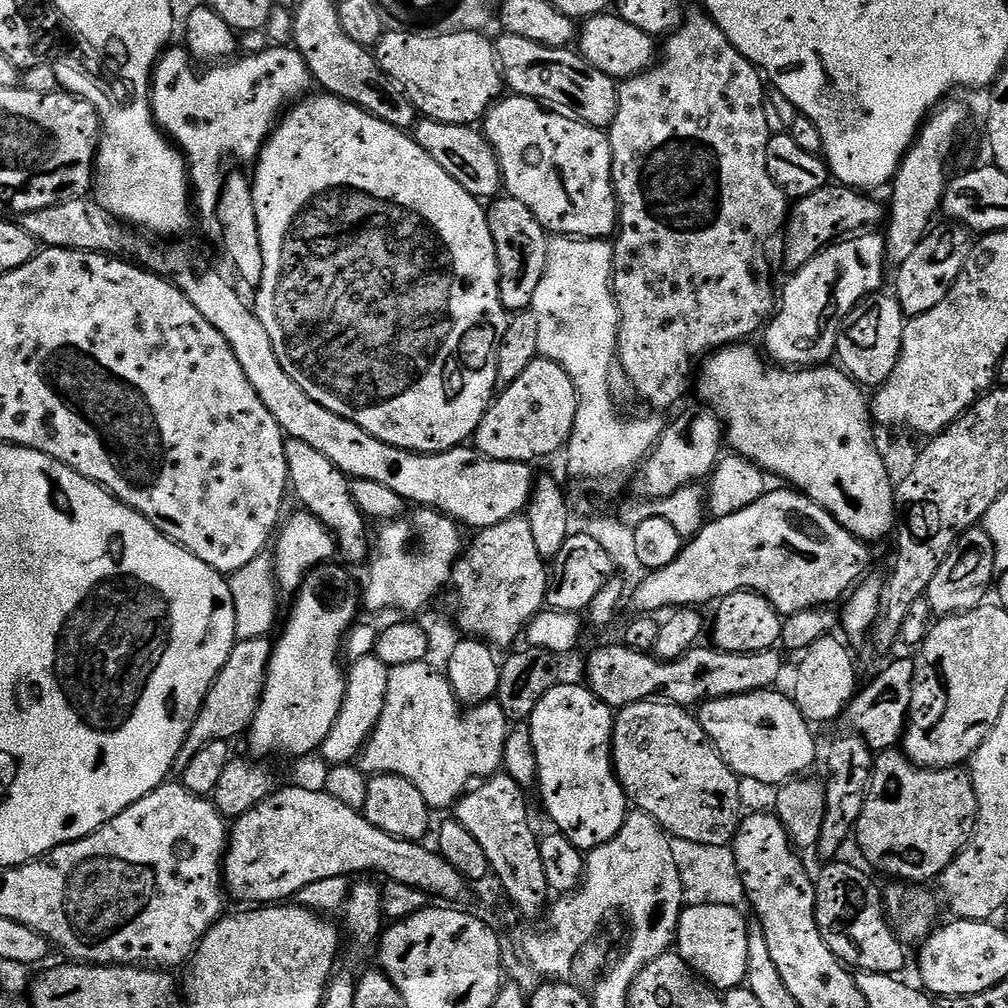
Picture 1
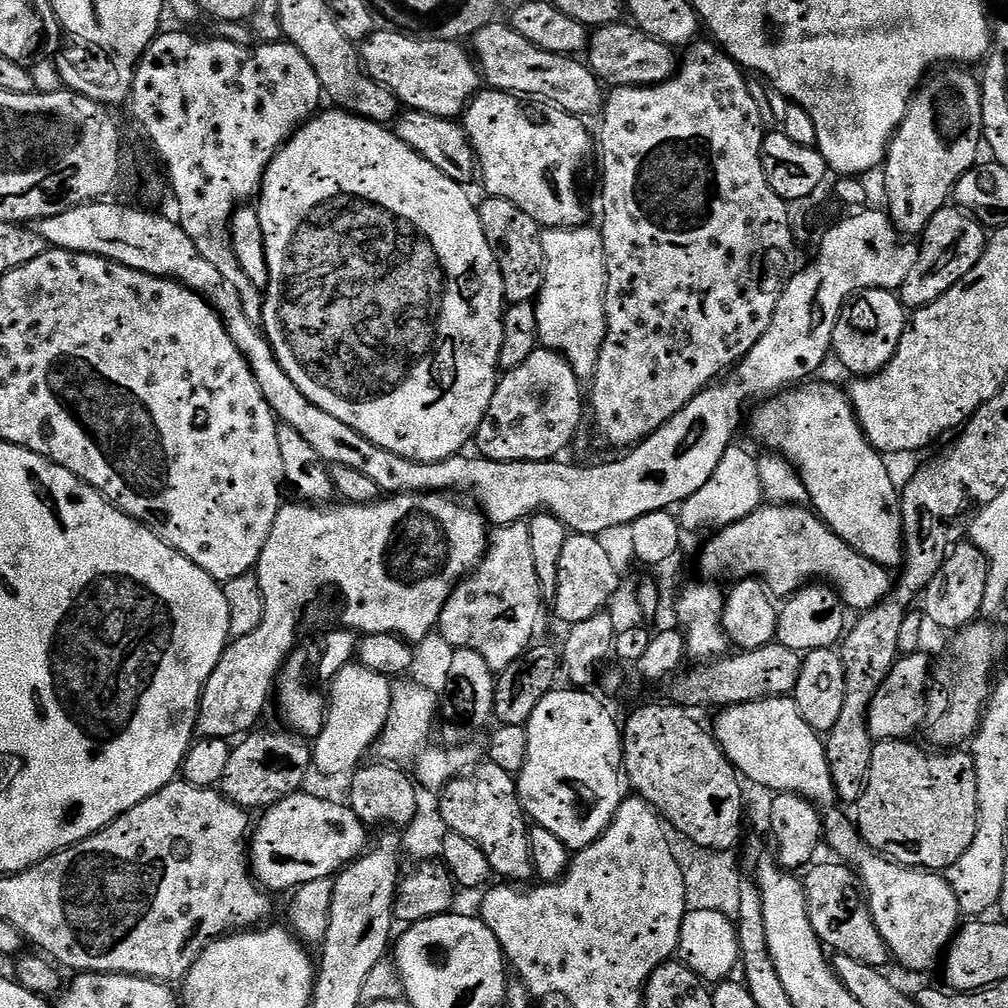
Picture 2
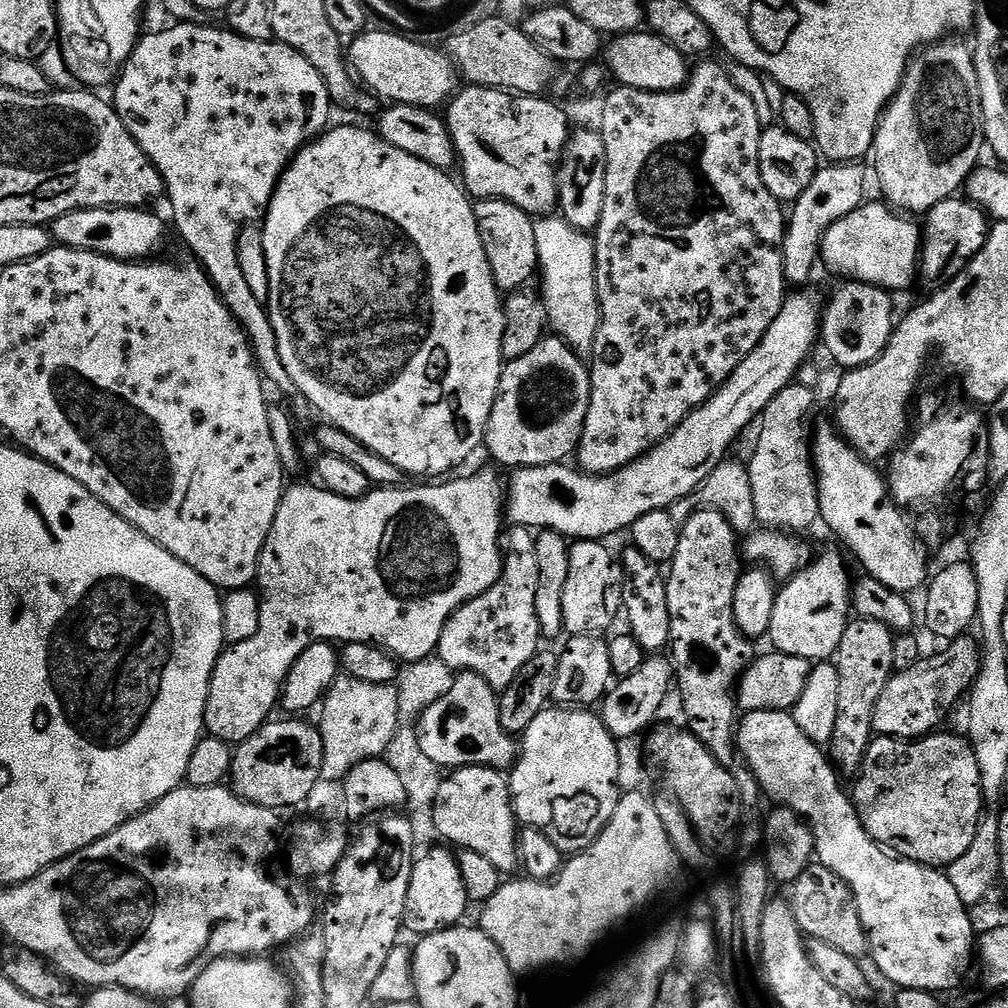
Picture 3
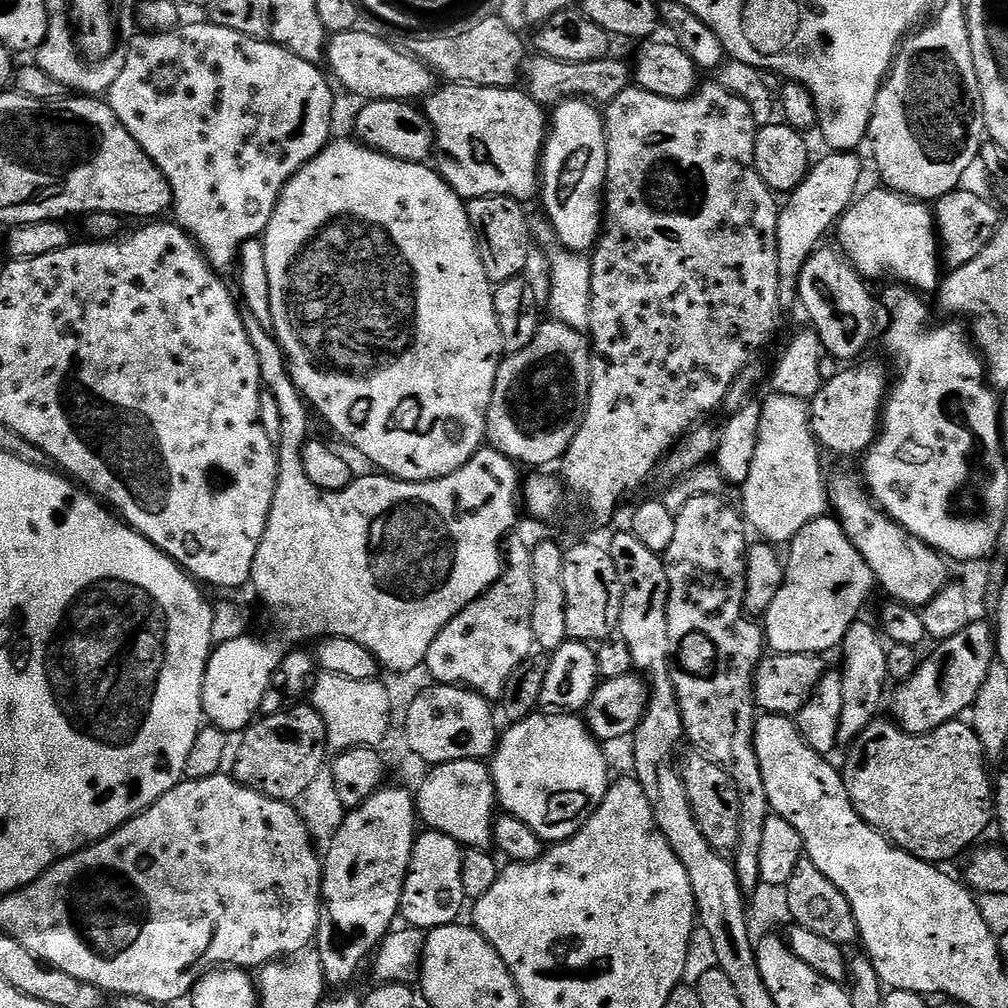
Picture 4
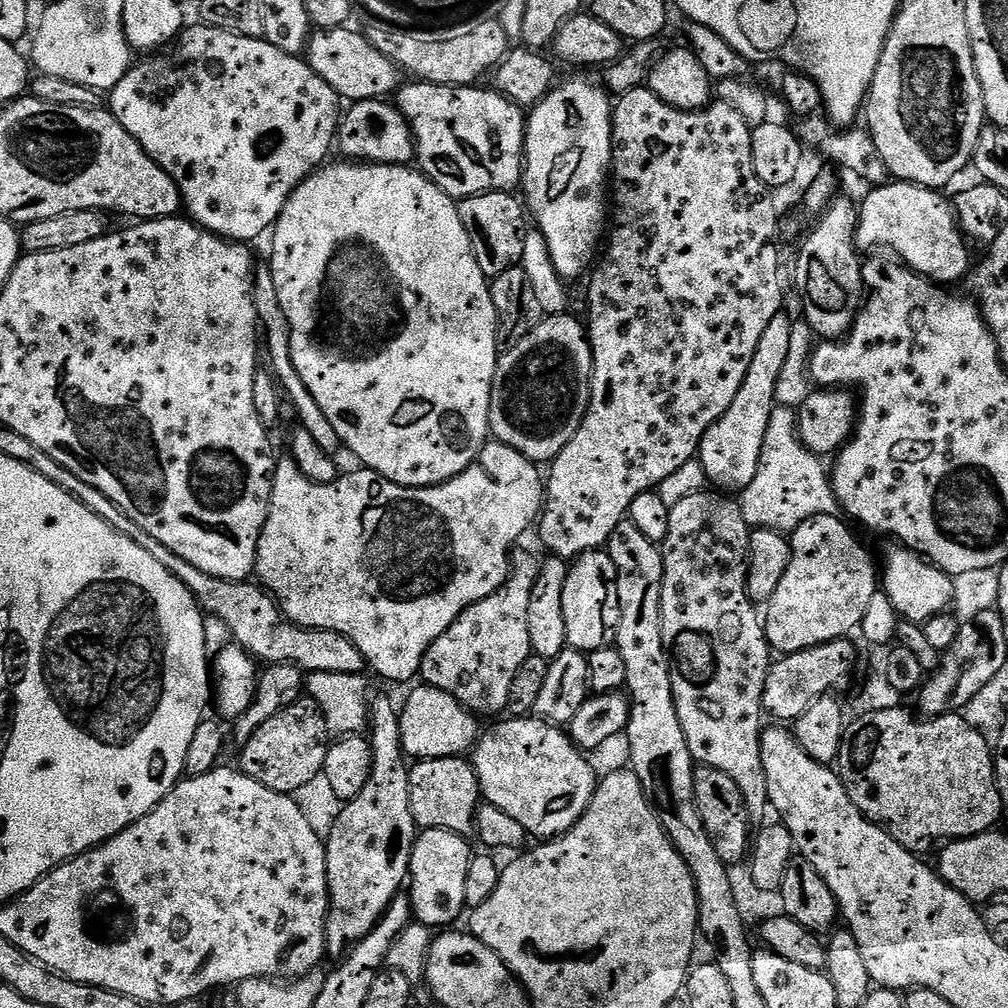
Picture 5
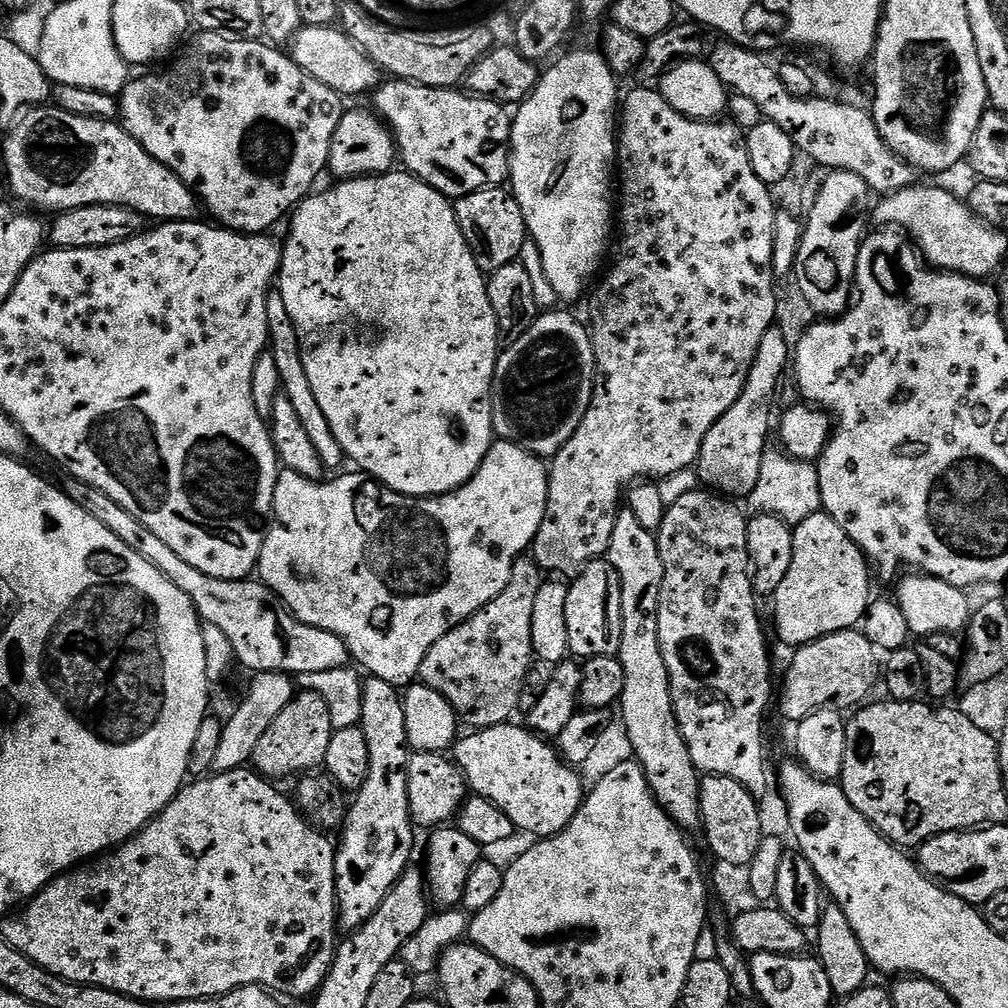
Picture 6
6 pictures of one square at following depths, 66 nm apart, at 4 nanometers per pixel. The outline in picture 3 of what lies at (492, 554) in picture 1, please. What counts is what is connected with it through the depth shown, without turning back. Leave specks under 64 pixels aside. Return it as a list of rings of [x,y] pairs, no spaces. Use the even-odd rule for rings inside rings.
[[[519,526],[511,529],[512,533],[506,536],[506,555],[502,560],[500,579],[496,585],[488,588],[480,596],[466,601],[453,614],[440,635],[438,657],[451,670],[473,672],[482,678],[494,689],[503,690],[514,680],[518,670],[534,658],[536,652],[541,651],[542,633],[538,626],[538,610],[534,610],[534,598],[538,595],[538,558],[534,558],[536,537],[529,529]]]

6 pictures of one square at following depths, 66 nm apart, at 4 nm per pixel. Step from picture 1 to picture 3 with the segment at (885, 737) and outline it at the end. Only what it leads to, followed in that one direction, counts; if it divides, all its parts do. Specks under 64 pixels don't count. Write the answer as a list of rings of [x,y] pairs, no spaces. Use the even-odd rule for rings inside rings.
[[[962,635],[952,640],[945,652],[929,660],[928,657],[921,658],[914,666],[901,672],[893,671],[886,682],[886,690],[882,690],[882,698],[878,698],[874,706],[873,733],[897,736],[899,740],[919,740],[935,733],[941,727],[940,719],[944,712],[950,711],[960,699],[963,701],[971,693],[980,673],[982,648],[970,637]]]

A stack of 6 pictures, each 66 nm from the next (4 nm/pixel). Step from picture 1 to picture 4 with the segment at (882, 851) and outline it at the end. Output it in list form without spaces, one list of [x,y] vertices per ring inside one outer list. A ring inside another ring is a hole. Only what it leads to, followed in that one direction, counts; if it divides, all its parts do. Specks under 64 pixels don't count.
[[[877,718],[856,736],[847,752],[848,761],[842,764],[842,775],[848,797],[860,817],[903,852],[940,866],[943,860],[963,857],[977,843],[975,840],[988,827],[993,827],[994,780],[991,775],[988,777],[989,761],[971,723],[957,718],[933,732],[915,736],[891,719]]]

